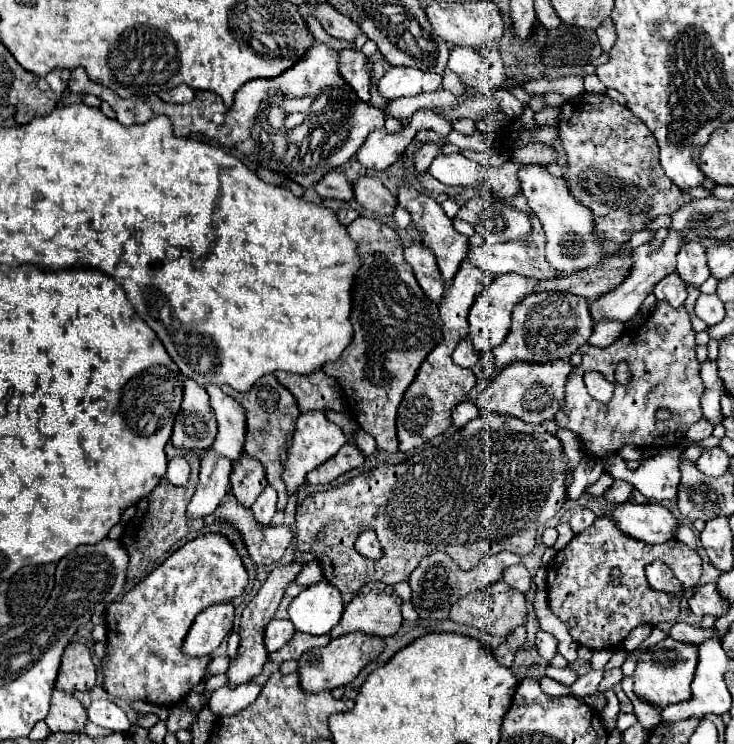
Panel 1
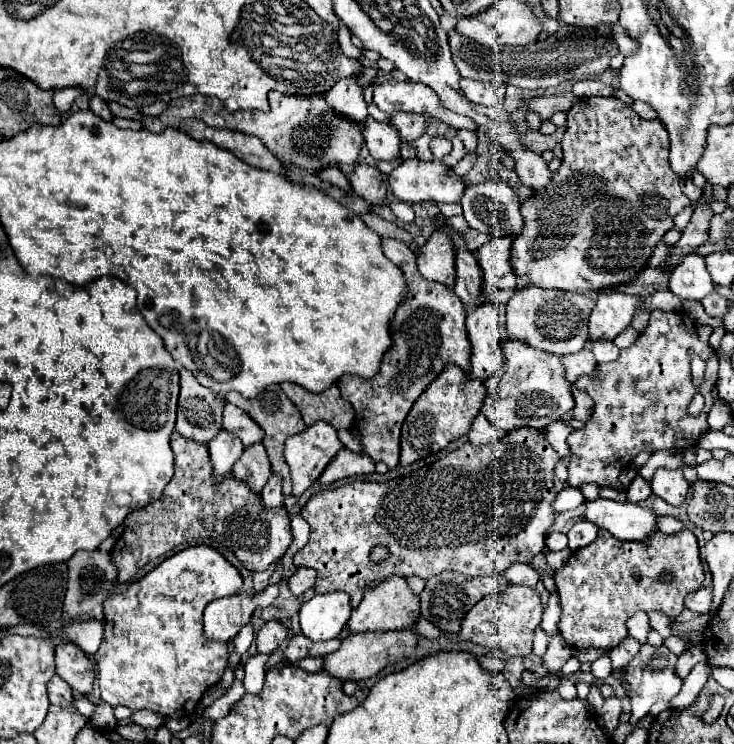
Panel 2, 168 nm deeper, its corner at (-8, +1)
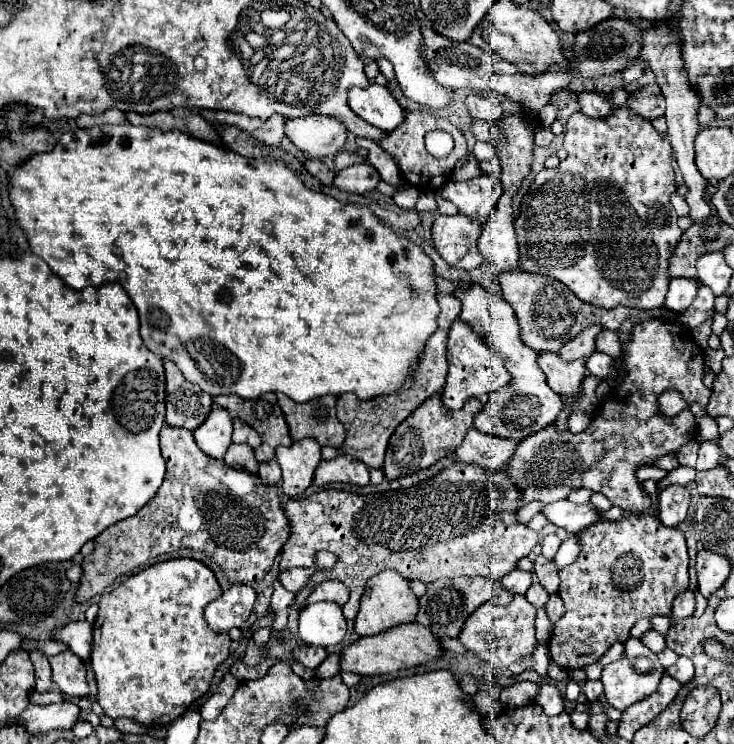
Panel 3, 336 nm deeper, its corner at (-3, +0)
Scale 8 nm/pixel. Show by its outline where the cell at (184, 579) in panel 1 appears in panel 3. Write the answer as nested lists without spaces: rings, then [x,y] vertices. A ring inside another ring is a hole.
[[[169,559],[129,577],[117,589],[103,595],[99,615],[93,623],[91,667],[99,685],[99,705],[113,719],[129,717],[147,727],[165,727],[179,719],[187,707],[209,691],[213,673],[229,655],[231,639],[227,633],[215,633],[203,619],[203,609],[221,597],[221,585],[215,573],[197,559]]]

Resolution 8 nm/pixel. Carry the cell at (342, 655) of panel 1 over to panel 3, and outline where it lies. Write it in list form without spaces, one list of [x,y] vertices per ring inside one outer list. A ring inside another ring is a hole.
[[[407,623],[407,625],[397,625],[393,629],[387,629],[383,633],[371,635],[371,637],[361,637],[359,641],[347,645],[341,651],[341,671],[357,673],[361,677],[365,675],[385,675],[385,673],[395,673],[399,669],[423,665],[443,653],[439,641],[427,627],[419,623]]]

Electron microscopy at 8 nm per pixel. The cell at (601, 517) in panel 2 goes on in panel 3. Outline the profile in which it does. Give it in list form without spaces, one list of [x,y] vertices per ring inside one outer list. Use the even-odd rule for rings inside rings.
[[[559,499],[551,505],[545,505],[541,511],[547,515],[547,519],[551,523],[555,523],[557,527],[565,527],[573,535],[589,529],[591,525],[595,525],[603,519],[601,511],[595,509],[591,503],[575,505],[569,499]]]

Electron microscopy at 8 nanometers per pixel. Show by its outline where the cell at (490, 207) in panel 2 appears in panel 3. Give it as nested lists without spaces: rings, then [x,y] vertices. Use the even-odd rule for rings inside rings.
[[[481,173],[479,177],[461,183],[451,179],[443,187],[439,187],[437,193],[451,201],[459,209],[459,213],[467,215],[469,219],[477,219],[485,225],[499,203],[503,187],[499,179]]]

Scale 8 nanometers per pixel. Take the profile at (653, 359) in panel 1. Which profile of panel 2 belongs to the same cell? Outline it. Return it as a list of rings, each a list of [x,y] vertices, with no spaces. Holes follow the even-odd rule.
[[[654,310],[646,330],[640,332],[630,348],[620,350],[620,356],[614,362],[598,364],[590,376],[580,376],[576,382],[576,386],[586,390],[594,400],[594,410],[586,428],[574,430],[566,440],[572,450],[568,460],[570,484],[578,488],[586,482],[594,482],[626,492],[618,476],[638,452],[694,448],[698,438],[708,432],[706,416],[714,404],[712,390],[716,380],[718,356],[700,342],[696,332],[692,332],[692,322],[686,314]],[[690,352],[696,352],[706,360],[706,372],[700,386],[692,384]],[[696,392],[702,392],[706,406],[702,416],[690,418],[686,408]]]

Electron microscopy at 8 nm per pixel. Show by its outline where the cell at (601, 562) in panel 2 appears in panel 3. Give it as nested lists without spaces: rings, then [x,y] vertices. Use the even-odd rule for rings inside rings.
[[[627,515],[621,521],[599,523],[599,527],[589,527],[579,533],[581,553],[575,563],[559,571],[561,585],[559,597],[565,603],[563,617],[555,623],[549,639],[551,659],[565,669],[581,669],[603,657],[603,653],[615,643],[629,637],[629,629],[637,619],[651,615],[671,615],[673,599],[689,589],[689,557],[685,535],[677,529],[665,527],[653,515]]]

